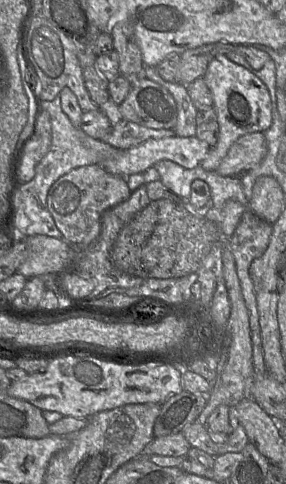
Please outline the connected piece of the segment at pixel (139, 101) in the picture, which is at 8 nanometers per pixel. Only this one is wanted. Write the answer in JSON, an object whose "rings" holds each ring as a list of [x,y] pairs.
{"rings":[[[131,79],[131,90],[118,106],[122,119],[150,129],[174,129],[177,107],[172,94],[147,79]]]}

